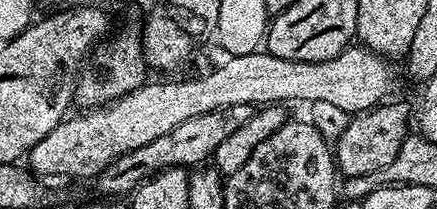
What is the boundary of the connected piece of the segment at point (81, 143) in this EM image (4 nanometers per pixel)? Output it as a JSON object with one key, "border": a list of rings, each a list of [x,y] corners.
{"border":[[[365,46],[345,48],[343,52],[336,54],[336,58],[328,58],[324,62],[296,62],[288,58],[276,58],[265,50],[243,56],[231,56],[223,61],[219,68],[214,68],[203,76],[194,76],[191,80],[170,80],[167,84],[147,82],[108,105],[82,110],[79,116],[71,115],[57,124],[40,142],[36,142],[36,146],[28,154],[28,161],[30,160],[31,164],[29,167],[42,178],[51,178],[50,176],[75,176],[78,180],[86,180],[89,176],[90,179],[97,178],[107,166],[116,162],[124,154],[132,150],[140,150],[140,146],[148,146],[148,142],[156,142],[156,138],[164,138],[168,130],[176,130],[180,122],[188,122],[188,118],[200,118],[200,114],[218,112],[221,108],[241,104],[282,106],[287,103],[285,100],[311,100],[314,104],[327,104],[330,108],[350,112],[346,114],[361,114],[378,107],[389,97],[386,95],[394,88],[391,61]]]}

